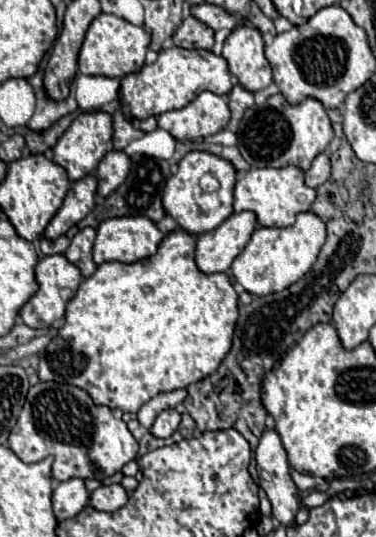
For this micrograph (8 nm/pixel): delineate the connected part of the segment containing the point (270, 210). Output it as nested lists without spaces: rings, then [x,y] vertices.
[[[251,168],[249,172],[241,174],[235,184],[235,212],[251,210],[257,214],[261,226],[267,228],[285,228],[295,222],[295,216],[301,212],[309,212],[315,200],[315,188],[305,186],[303,172],[299,168]]]

